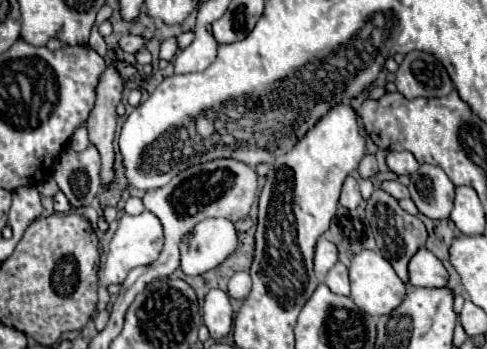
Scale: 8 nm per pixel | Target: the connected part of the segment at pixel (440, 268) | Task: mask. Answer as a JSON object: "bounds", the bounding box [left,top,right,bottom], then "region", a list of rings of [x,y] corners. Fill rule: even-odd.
{"bounds":[408,249,448,289],"region":[[[420,249],[420,253],[416,253],[416,257],[412,257],[412,265],[408,269],[410,269],[410,285],[414,285],[414,287],[440,289],[440,287],[448,285],[446,267],[428,249]]]}

